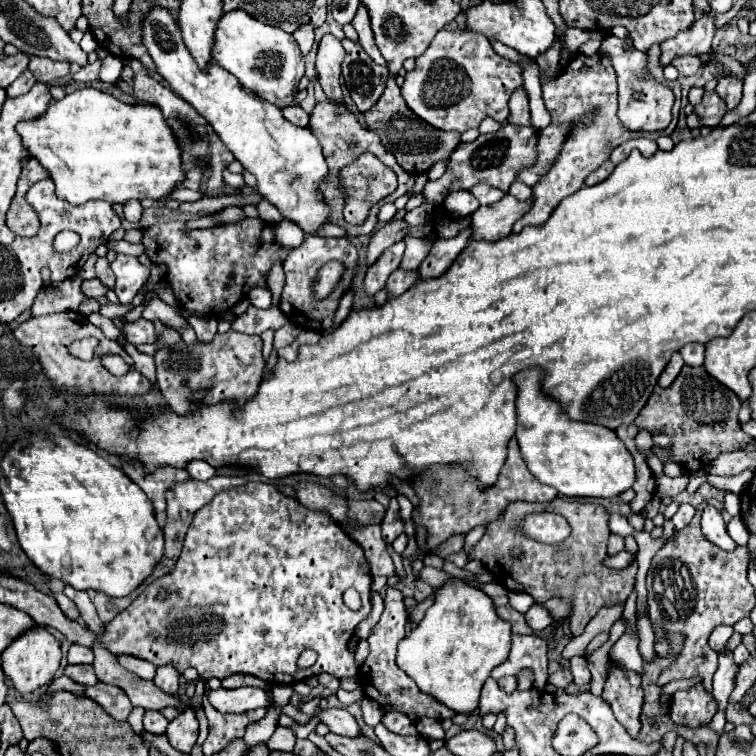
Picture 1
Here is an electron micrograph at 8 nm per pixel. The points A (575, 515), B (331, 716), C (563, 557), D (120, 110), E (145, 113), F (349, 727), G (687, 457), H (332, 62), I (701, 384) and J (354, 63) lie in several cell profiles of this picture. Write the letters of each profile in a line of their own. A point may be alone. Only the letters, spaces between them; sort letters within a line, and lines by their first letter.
A C
B F
D E
G I
H
J

